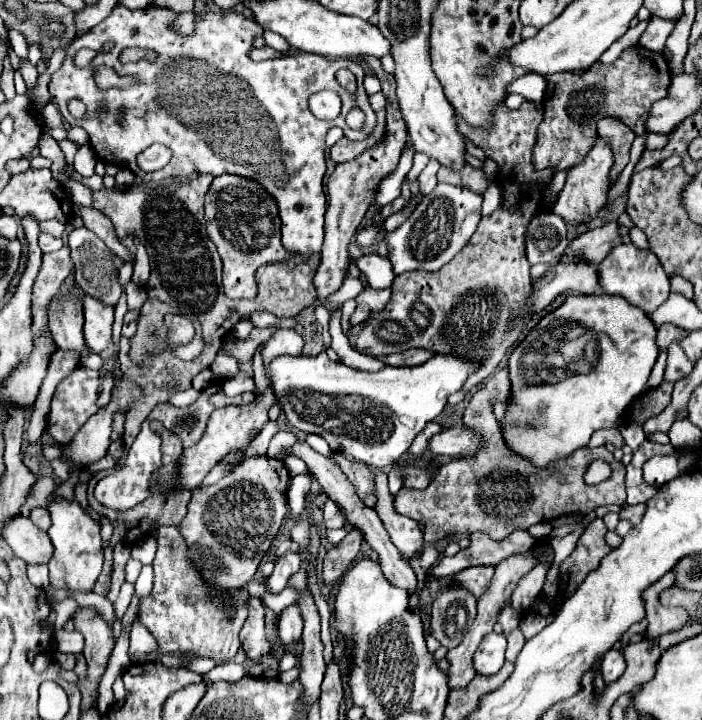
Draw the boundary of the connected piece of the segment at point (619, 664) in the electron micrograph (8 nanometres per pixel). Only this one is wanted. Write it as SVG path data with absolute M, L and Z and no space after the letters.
M611 648L611 652L607 652L607 656L603 656L603 662L601 662L601 672L603 672L603 680L609 684L609 682L615 682L625 670L625 660L623 660L623 654L621 650L617 648Z

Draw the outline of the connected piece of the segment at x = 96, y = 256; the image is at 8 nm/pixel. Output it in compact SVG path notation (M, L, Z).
M85 226L71 230L69 234L69 248L71 248L71 260L75 266L75 282L91 296L107 302L107 304L117 304L121 296L121 286L117 282L117 270L123 266L123 262Z

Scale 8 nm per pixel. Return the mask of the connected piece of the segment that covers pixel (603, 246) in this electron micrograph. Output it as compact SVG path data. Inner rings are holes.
M611 220L603 224L601 228L587 230L585 234L577 236L565 256L561 260L571 260L571 256L583 256L585 260L591 260L591 264L599 264L601 260L607 258L611 248L621 244L621 234L619 234L619 222Z

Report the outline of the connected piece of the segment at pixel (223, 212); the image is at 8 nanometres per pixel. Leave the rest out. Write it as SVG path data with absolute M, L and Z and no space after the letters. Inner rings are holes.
M231 174L213 178L205 200L205 220L207 236L217 246L217 252L223 260L223 290L229 298L255 298L257 268L263 264L287 260L291 256L281 246L277 204L267 192L263 192L263 188L259 188L259 184L255 184L255 180Z

